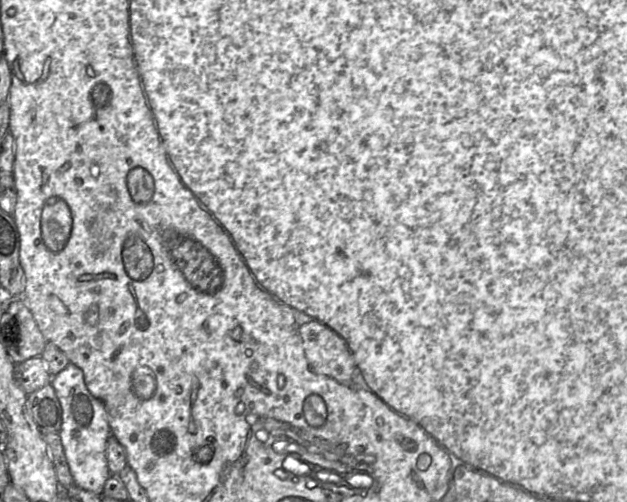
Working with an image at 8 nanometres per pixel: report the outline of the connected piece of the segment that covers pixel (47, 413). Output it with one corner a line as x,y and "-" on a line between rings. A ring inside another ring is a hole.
51,383
27,395
34,421
41,433
58,433
62,424
62,407

